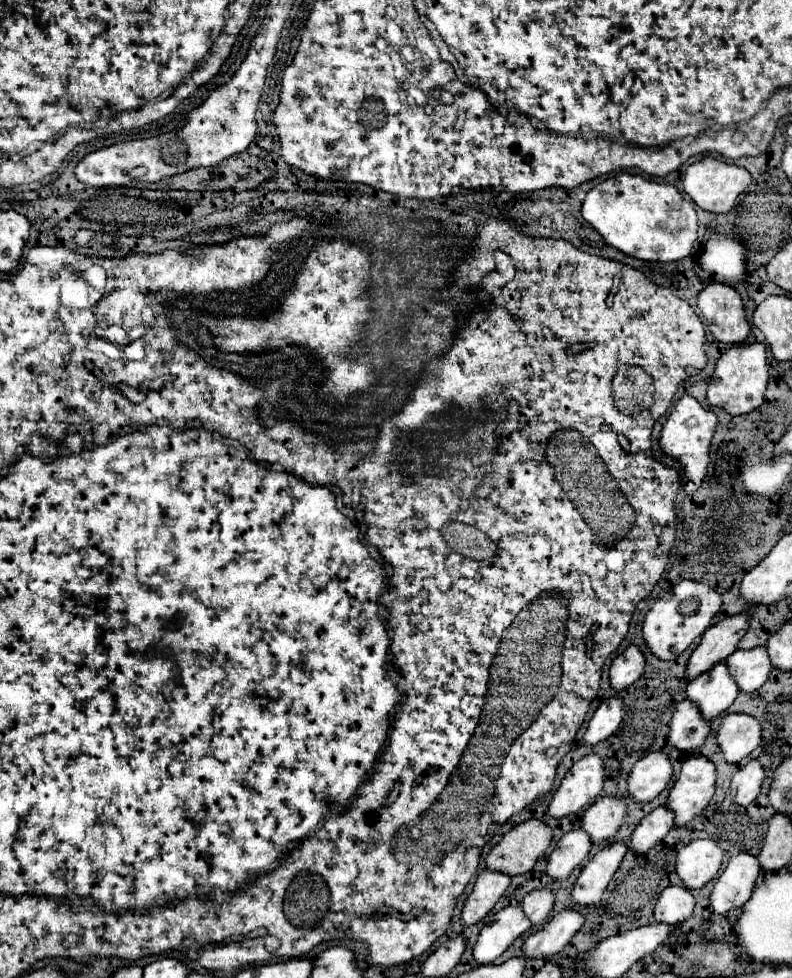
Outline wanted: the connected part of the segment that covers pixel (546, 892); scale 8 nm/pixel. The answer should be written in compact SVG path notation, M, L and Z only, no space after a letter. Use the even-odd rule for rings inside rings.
M546 887L530 891L522 901L522 909L534 925L542 925L548 919L552 905L554 905L554 893Z

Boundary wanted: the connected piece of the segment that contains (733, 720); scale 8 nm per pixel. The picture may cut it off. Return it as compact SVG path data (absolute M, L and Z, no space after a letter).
M746 713L726 715L718 729L718 745L728 763L740 763L762 743L762 725Z

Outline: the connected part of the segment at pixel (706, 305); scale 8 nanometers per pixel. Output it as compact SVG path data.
M710 283L698 295L698 309L716 341L738 345L750 335L744 303L738 291L724 283Z

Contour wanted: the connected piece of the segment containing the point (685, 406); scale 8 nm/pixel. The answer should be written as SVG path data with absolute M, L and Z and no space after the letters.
M684 395L674 405L670 417L666 419L666 423L662 427L660 447L666 455L680 461L684 475L686 475L686 483L684 483L686 495L692 495L702 485L702 481L706 477L706 467L708 467L708 461L710 461L710 443L712 443L716 425L718 425L718 417L712 411L704 409L694 397Z

